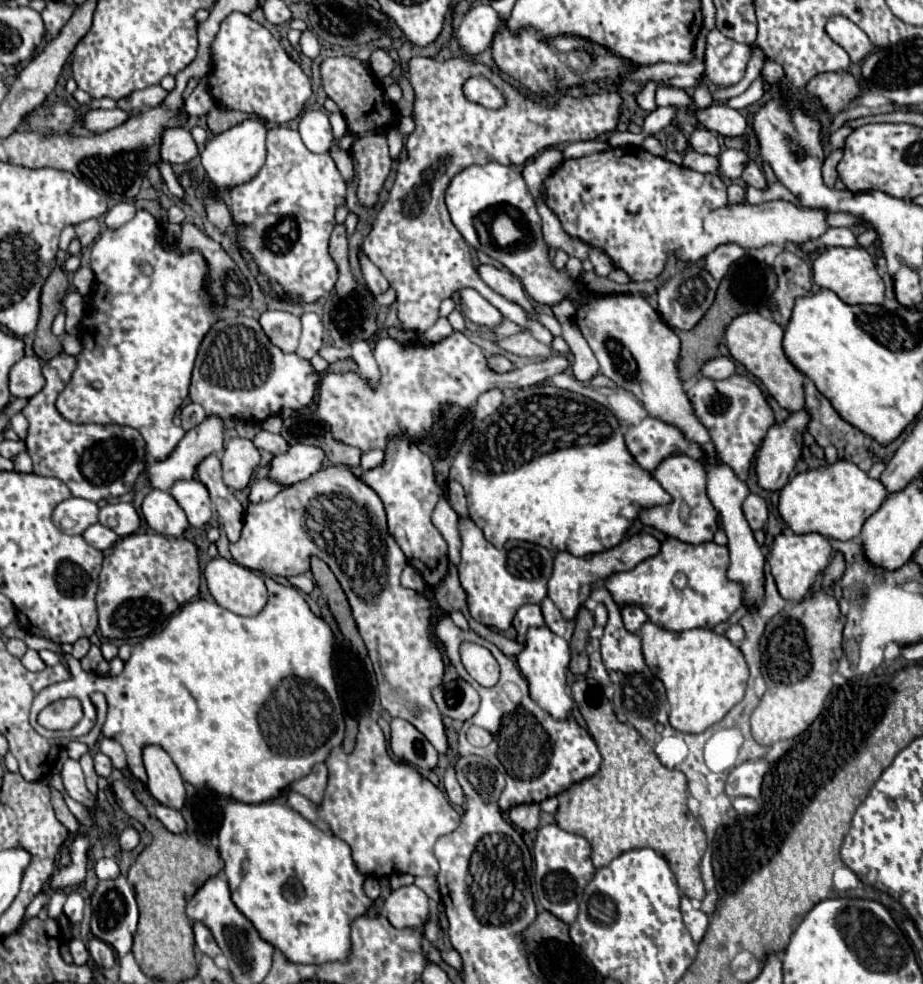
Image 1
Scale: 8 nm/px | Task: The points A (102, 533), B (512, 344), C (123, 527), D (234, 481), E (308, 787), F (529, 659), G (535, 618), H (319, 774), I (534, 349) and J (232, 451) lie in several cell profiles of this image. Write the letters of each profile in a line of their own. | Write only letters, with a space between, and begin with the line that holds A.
A
B I
C
D J
E H
F
G

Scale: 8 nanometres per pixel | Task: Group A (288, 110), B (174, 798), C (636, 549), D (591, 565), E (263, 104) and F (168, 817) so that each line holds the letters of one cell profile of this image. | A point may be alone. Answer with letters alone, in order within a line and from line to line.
A E
B
C D
F

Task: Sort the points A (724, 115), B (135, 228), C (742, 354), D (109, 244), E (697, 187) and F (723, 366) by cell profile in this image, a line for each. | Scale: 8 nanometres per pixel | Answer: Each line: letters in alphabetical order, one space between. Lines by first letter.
A
B D
C
E
F

